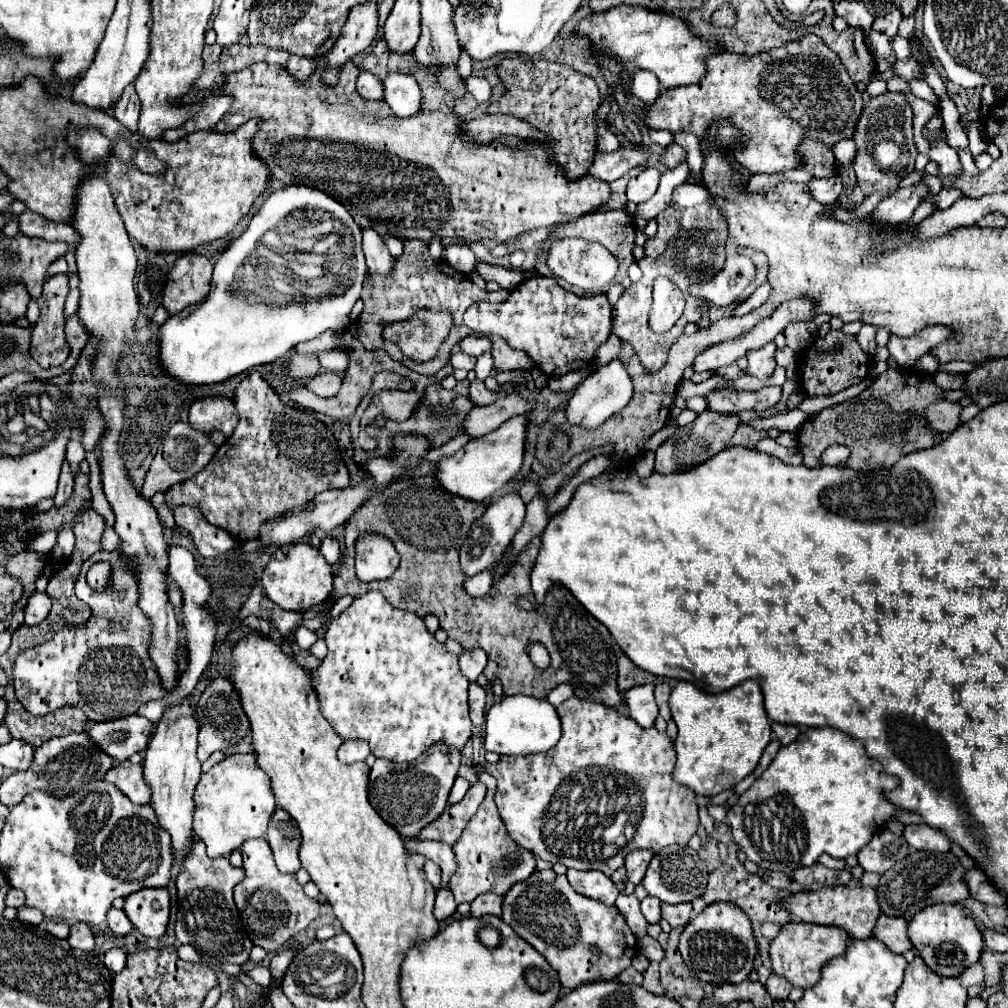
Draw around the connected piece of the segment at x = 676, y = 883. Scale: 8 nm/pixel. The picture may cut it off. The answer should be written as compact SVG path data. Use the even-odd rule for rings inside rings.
M670 846L670 848L660 850L652 858L652 862L650 862L648 870L646 870L646 876L642 880L642 886L646 888L646 892L650 896L660 898L666 904L692 902L692 900L696 900L698 896L704 894L706 884L708 884L708 868L706 868L706 862L690 846L686 846L686 848L682 848L682 846Z

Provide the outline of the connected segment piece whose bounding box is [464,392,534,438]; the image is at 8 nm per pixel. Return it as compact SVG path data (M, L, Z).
M516 392L494 402L492 406L474 406L468 412L468 418L464 418L464 434L470 438L484 436L484 434L496 430L510 416L524 414L532 408L534 408L534 404L524 402Z

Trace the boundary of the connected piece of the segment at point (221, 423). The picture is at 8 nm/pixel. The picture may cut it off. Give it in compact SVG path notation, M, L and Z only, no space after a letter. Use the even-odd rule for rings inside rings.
M208 396L208 398L198 398L190 406L190 424L196 430L220 430L224 432L224 438L234 434L238 422L236 408L230 398L226 396Z

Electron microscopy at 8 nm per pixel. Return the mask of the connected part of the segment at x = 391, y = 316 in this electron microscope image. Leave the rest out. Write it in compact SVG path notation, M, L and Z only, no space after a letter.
M420 240L404 242L404 254L396 258L394 272L388 280L366 280L362 290L364 300L364 312L356 320L358 340L364 348L376 350L382 348L382 328L388 322L400 322L404 318L410 318L418 310L432 310L432 312L448 312L454 318L454 328L450 332L450 346L456 344L462 336L470 334L470 330L462 324L462 316L468 310L470 304L476 300L496 300L504 302L508 298L508 290L500 288L498 292L488 292L478 288L474 282L470 282L468 276L456 272L446 260L432 260L428 254L428 246Z

